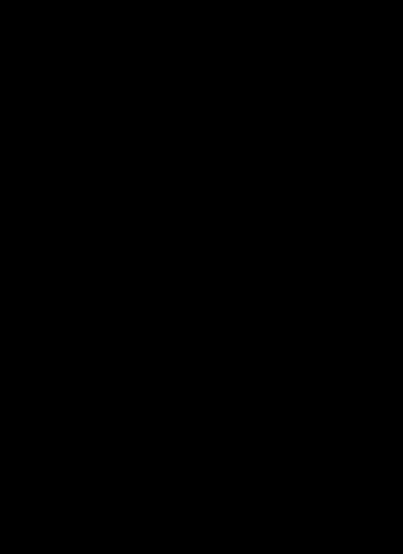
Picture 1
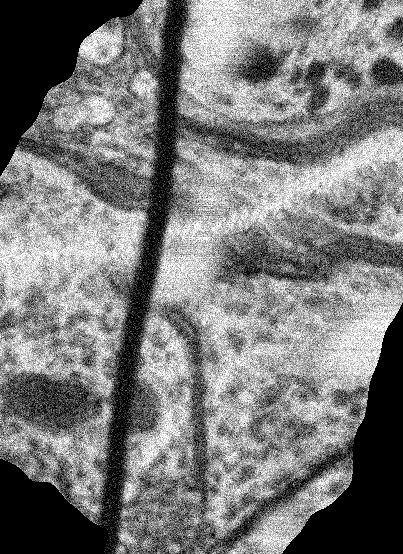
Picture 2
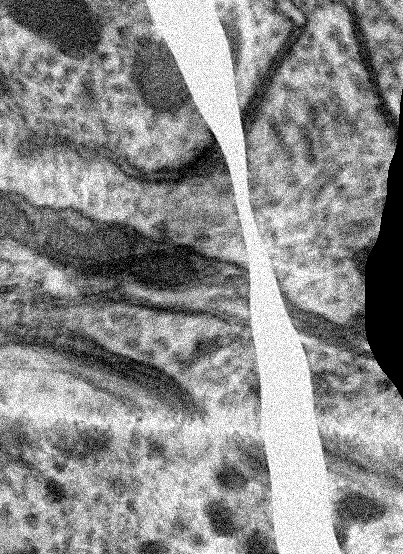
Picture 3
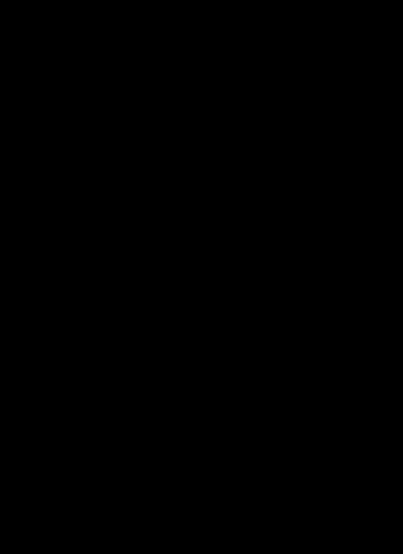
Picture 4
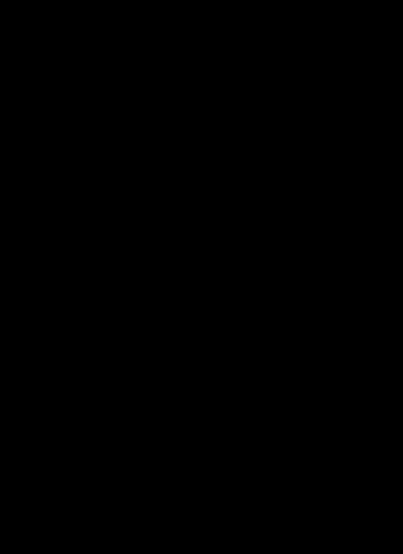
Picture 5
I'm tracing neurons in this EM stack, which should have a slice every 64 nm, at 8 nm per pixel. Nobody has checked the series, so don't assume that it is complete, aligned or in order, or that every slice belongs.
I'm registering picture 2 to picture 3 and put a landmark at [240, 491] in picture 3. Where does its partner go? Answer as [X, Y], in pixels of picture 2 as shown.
[402, 68]

